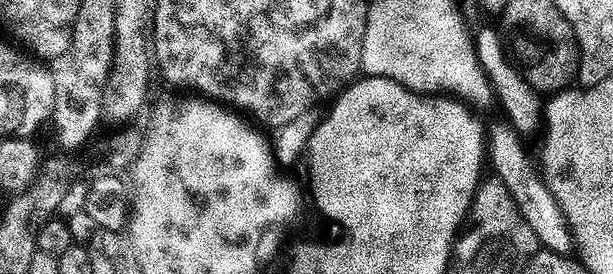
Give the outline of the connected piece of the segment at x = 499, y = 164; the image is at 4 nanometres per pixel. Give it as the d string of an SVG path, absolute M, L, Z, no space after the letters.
M498 117L494 124L487 126L484 131L486 137L485 158L488 160L493 174L502 182L504 189L512 197L516 209L520 209L520 217L528 221L532 233L536 233L539 248L555 251L561 255L570 255L574 247L574 236L570 233L570 226L552 193L548 189L545 179L542 178L539 168L530 160L526 152L523 136L517 129L507 123L505 118Z

